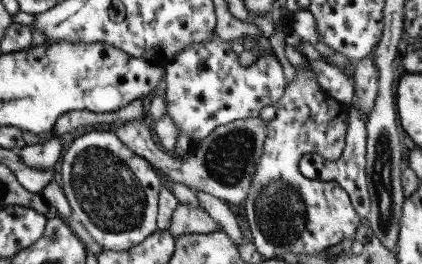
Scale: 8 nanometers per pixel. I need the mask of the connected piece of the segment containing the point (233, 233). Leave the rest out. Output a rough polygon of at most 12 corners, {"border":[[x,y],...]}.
{"border":[[192,189],[200,207],[235,246],[243,236],[221,200]]}

